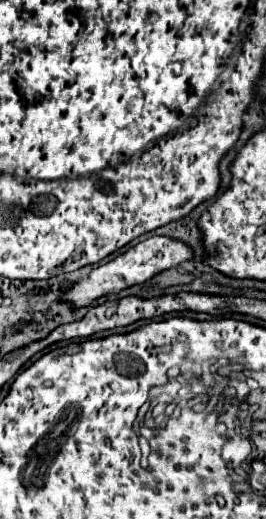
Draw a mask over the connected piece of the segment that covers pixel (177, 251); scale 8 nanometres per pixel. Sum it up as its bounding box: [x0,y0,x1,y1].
[60,236,192,308]

